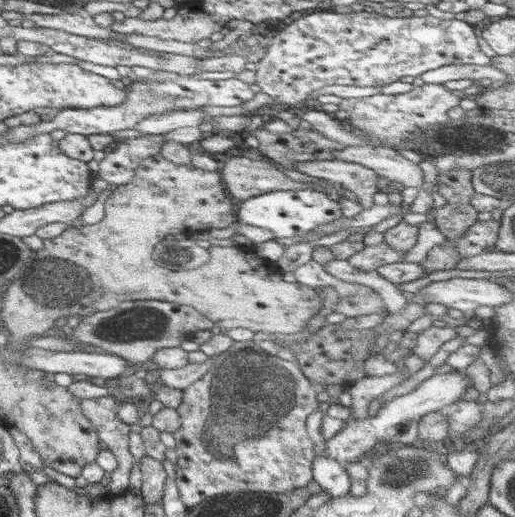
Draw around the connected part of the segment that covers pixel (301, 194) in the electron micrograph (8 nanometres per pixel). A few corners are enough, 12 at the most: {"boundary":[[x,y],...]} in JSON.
{"boundary":[[277,190],[235,205],[236,222],[304,235],[342,217],[317,190]]}

